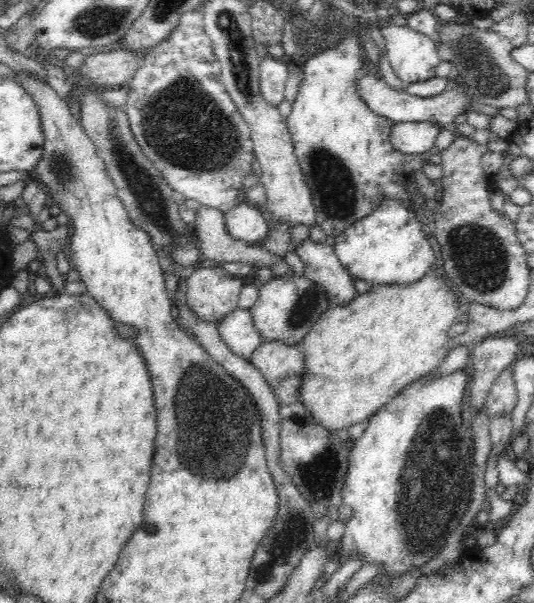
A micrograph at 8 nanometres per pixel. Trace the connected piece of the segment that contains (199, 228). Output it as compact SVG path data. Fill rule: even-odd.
M198 206L198 214L196 214L196 220L194 222L196 226L193 224L193 230L198 235L198 248L202 250L204 258L210 258L210 260L216 260L220 263L244 262L253 265L256 269L271 266L274 277L293 274L292 268L288 263L284 263L281 258L277 258L276 255L268 252L263 246L249 245L246 242L235 240L232 236L229 236L226 231L226 225L224 225L224 215L224 213L216 208Z

